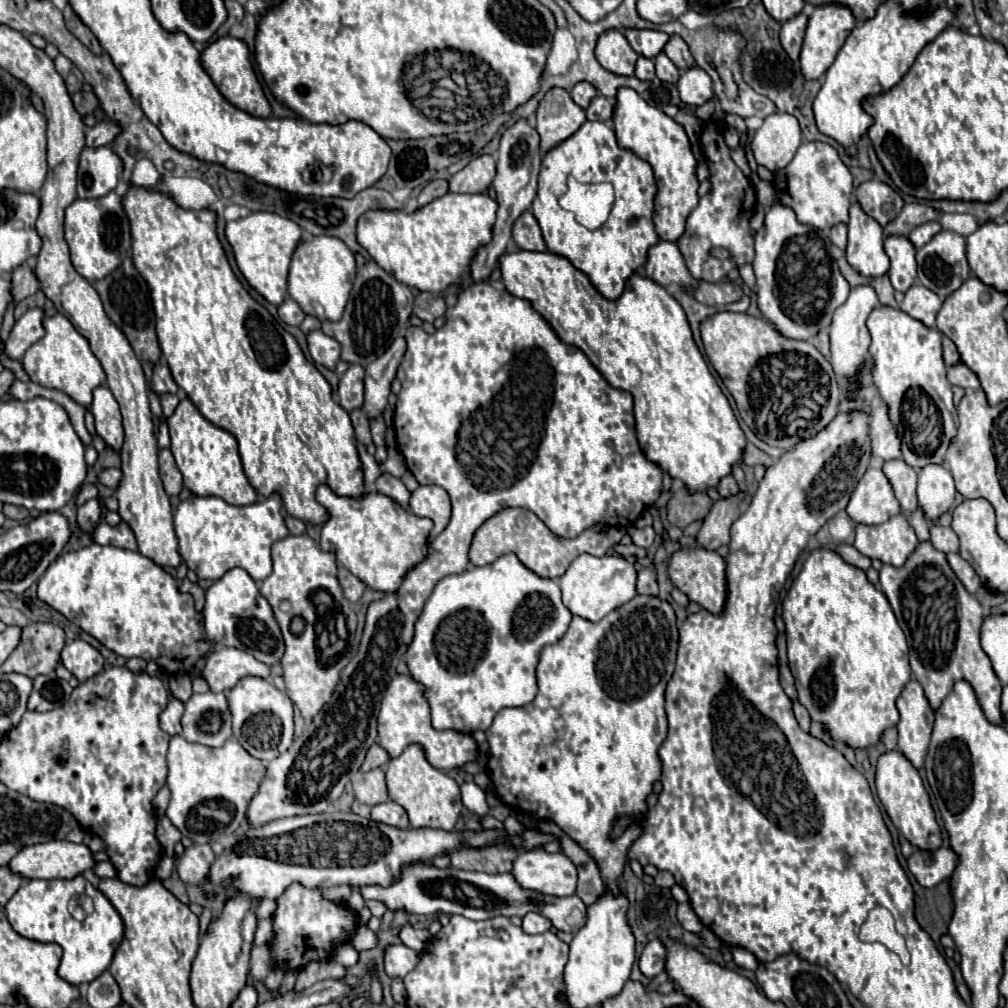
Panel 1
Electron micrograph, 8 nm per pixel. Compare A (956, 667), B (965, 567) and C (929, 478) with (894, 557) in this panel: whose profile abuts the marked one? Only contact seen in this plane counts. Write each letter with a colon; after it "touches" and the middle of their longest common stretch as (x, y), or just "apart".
A: touches (905, 560)
B: apart
C: apart

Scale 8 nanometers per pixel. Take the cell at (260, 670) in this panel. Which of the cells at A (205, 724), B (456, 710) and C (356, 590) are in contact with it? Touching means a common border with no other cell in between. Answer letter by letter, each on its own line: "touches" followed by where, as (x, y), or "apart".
A: touches (217, 692)
B: apart
C: apart

